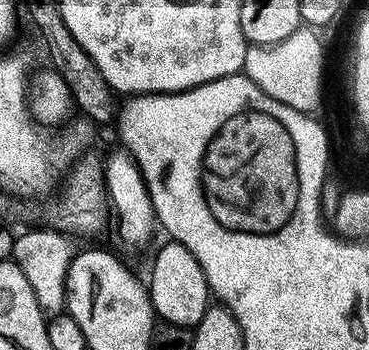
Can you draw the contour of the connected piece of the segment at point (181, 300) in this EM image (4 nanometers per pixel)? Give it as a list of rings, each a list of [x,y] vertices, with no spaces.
[[[170,240],[157,253],[153,261],[153,270],[147,276],[149,298],[154,314],[167,325],[197,326],[211,304],[211,290],[199,267],[199,259],[187,251],[178,241]]]

